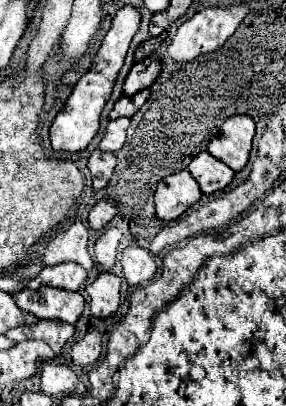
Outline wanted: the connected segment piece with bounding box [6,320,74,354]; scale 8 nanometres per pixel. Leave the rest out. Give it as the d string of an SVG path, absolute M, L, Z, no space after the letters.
M38 320L34 326L18 326L6 332L8 338L14 342L24 342L24 340L44 340L54 354L62 352L62 346L72 338L74 326L60 322L60 320Z

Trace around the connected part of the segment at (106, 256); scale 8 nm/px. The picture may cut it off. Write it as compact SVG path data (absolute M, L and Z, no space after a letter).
M108 228L94 244L94 254L96 254L96 262L100 266L104 266L106 270L114 268L116 262L116 248L118 242L122 238L122 232L118 228Z

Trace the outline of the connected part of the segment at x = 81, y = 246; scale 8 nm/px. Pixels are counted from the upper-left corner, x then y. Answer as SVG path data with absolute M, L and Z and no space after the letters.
M74 222L66 232L60 232L54 240L50 240L44 252L44 262L46 266L56 266L62 262L76 262L82 268L90 270L94 262L86 250L86 244L88 244L86 226L82 222Z

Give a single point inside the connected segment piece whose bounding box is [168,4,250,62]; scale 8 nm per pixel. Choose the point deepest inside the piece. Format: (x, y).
(207, 30)

